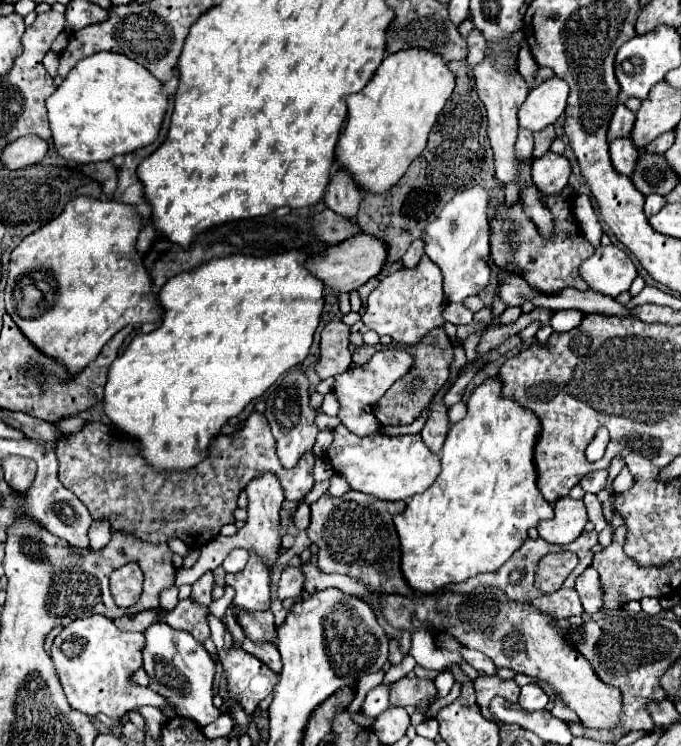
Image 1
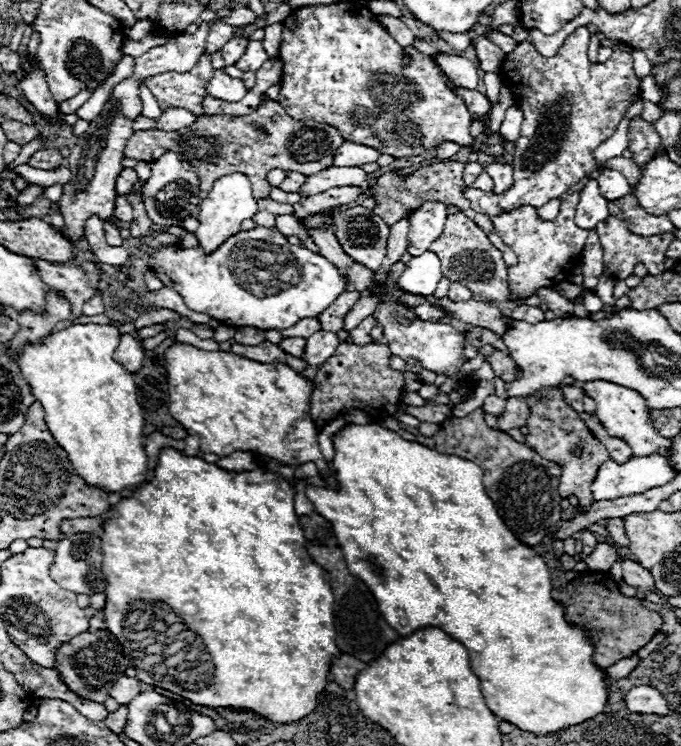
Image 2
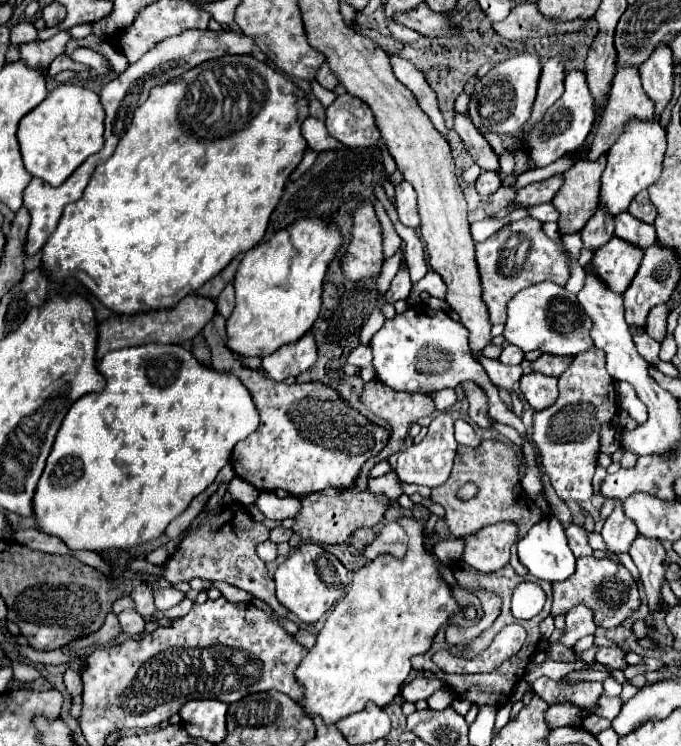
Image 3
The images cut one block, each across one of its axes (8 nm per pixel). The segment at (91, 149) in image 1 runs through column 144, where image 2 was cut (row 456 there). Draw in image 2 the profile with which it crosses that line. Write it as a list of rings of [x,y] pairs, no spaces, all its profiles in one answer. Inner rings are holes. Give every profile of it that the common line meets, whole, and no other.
[[[122,322],[112,324],[70,324],[64,330],[50,332],[42,342],[26,342],[20,350],[20,370],[30,384],[32,396],[42,404],[48,430],[54,440],[68,452],[76,472],[100,488],[120,492],[124,488],[134,488],[148,480],[148,460],[142,446],[144,416],[136,400],[136,382],[130,372],[126,372],[118,362],[112,360],[120,338]]]

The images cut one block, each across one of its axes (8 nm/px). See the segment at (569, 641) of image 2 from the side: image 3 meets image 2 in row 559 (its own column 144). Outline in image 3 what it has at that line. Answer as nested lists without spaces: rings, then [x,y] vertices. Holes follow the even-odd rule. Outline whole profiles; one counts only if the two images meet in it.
[[[144,344],[104,354],[98,364],[106,378],[102,392],[82,396],[68,410],[44,474],[36,488],[34,512],[42,532],[62,538],[72,550],[130,548],[158,538],[194,496],[204,492],[230,462],[236,442],[250,436],[260,414],[240,378],[200,364],[180,344]]]

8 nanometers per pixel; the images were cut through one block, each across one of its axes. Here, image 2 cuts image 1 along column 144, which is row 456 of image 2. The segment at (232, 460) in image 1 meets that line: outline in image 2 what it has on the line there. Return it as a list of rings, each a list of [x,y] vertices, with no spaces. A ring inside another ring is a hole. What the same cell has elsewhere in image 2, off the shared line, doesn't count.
[[[476,408],[466,418],[448,416],[440,430],[434,434],[436,450],[448,452],[456,456],[464,456],[482,466],[484,470],[484,488],[488,496],[494,500],[498,514],[502,516],[504,524],[516,534],[520,542],[526,546],[536,546],[544,540],[550,528],[558,522],[556,510],[560,508],[560,466],[554,462],[544,460],[526,444],[516,442],[506,432],[498,432],[486,426],[484,410]]]

